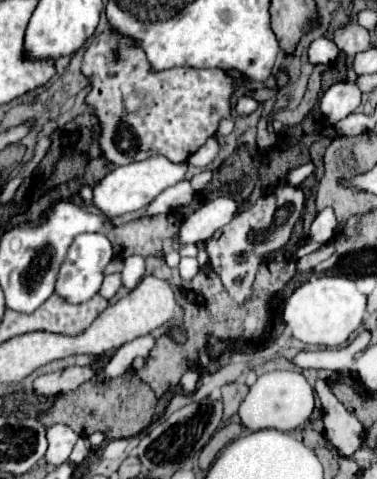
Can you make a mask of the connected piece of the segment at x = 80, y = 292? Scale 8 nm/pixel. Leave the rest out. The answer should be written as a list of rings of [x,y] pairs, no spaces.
[[[82,233],[82,235],[78,235],[74,239],[68,255],[66,255],[64,265],[60,267],[58,281],[56,281],[56,293],[70,303],[88,301],[92,295],[98,293],[98,289],[102,285],[102,277],[104,277],[102,271],[112,261],[112,257],[114,257],[114,251],[112,251],[112,245],[104,233]]]

